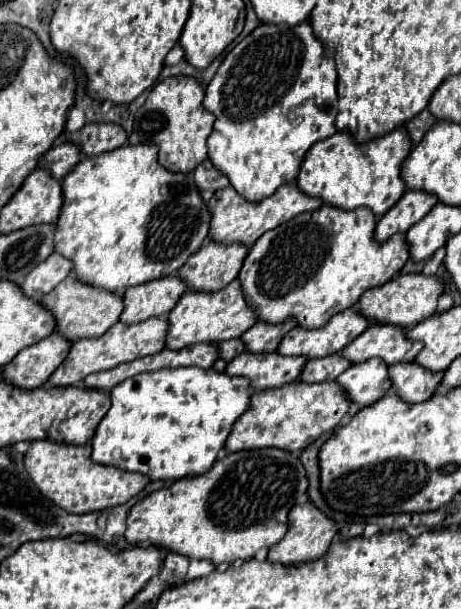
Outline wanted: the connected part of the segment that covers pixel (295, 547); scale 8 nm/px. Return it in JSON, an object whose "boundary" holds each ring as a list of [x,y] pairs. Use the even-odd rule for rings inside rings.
{"boundary":[[[311,502],[297,504],[289,514],[289,530],[285,538],[269,550],[269,558],[271,562],[279,562],[279,564],[297,564],[303,560],[321,558],[337,534],[339,534],[337,524],[327,514],[323,514],[315,504]]]}

